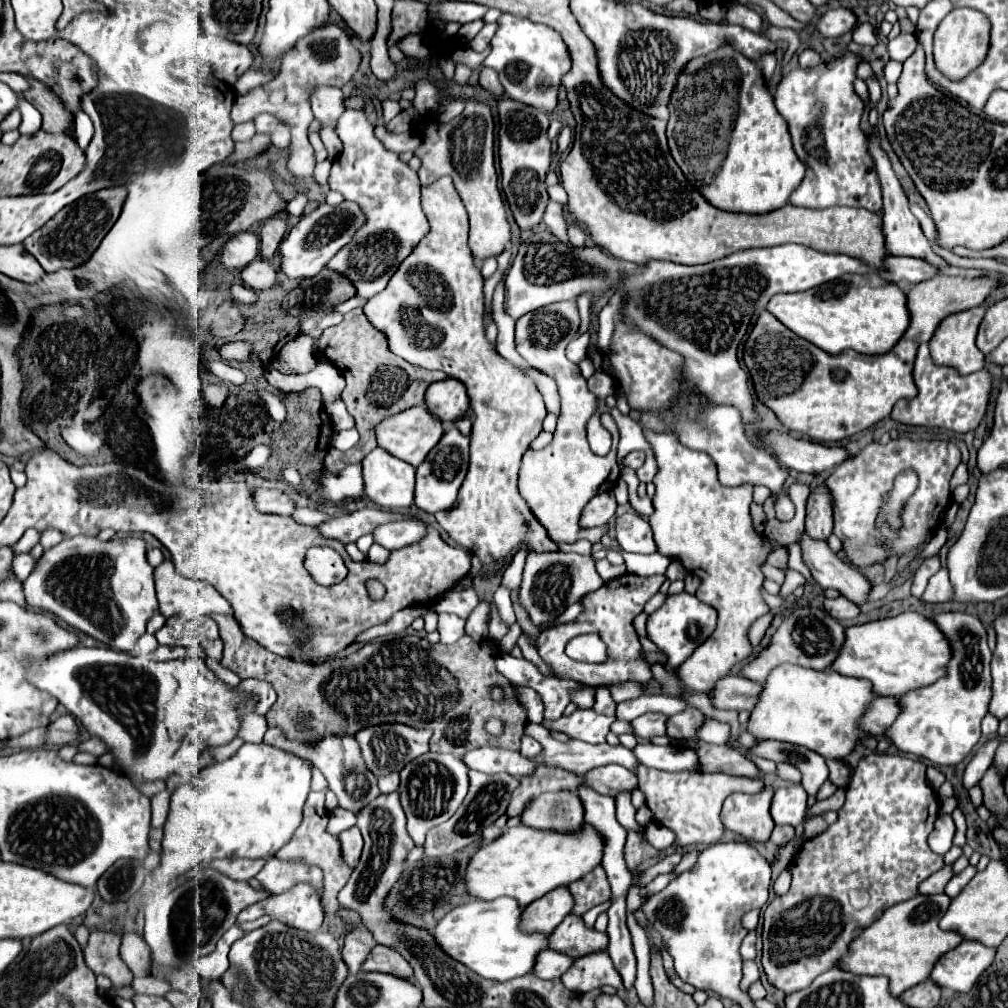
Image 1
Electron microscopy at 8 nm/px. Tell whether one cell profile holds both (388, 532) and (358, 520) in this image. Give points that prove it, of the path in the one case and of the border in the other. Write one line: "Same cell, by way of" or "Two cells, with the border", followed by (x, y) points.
Two cells, with the border (372, 534), (377, 525), (386, 522), (393, 522), (394, 520), (410, 518), (412, 516)

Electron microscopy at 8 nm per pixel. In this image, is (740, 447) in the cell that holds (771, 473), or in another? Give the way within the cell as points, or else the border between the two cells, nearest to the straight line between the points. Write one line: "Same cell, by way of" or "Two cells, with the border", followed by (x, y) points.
Same cell, by way of (759, 458)

